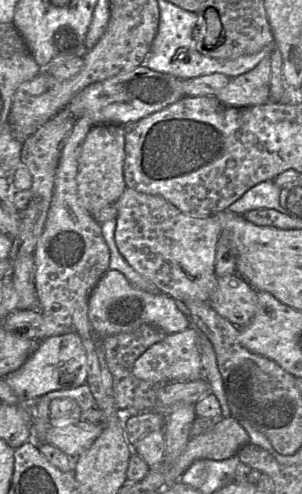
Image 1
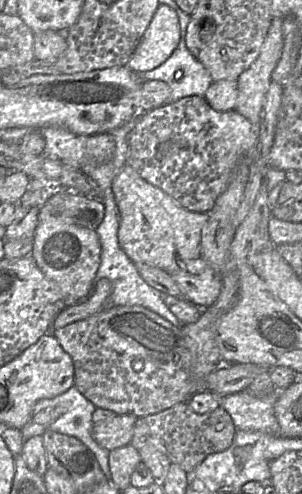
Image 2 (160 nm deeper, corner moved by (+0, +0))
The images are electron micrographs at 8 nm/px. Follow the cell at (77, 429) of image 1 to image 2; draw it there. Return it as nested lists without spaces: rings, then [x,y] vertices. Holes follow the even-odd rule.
[[[115,415],[111,419],[93,425],[92,437],[109,452],[130,444],[137,418],[133,415]]]

